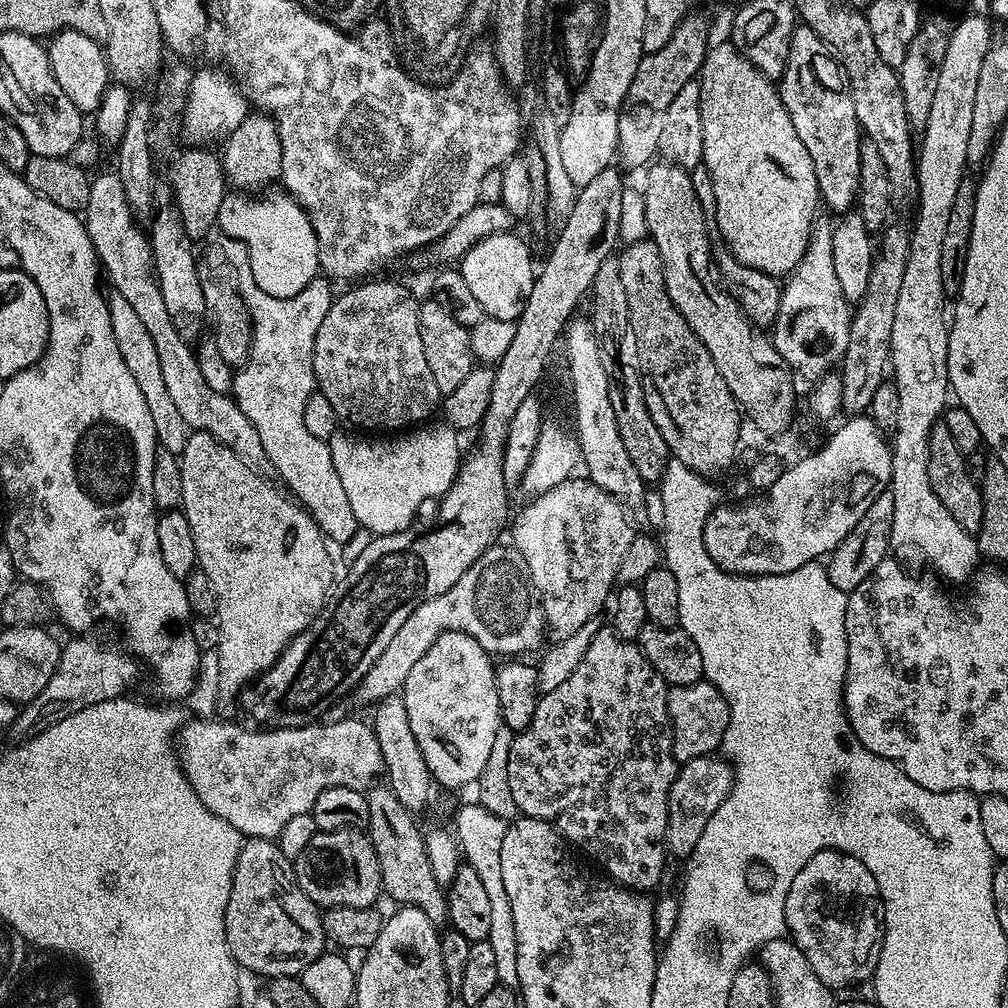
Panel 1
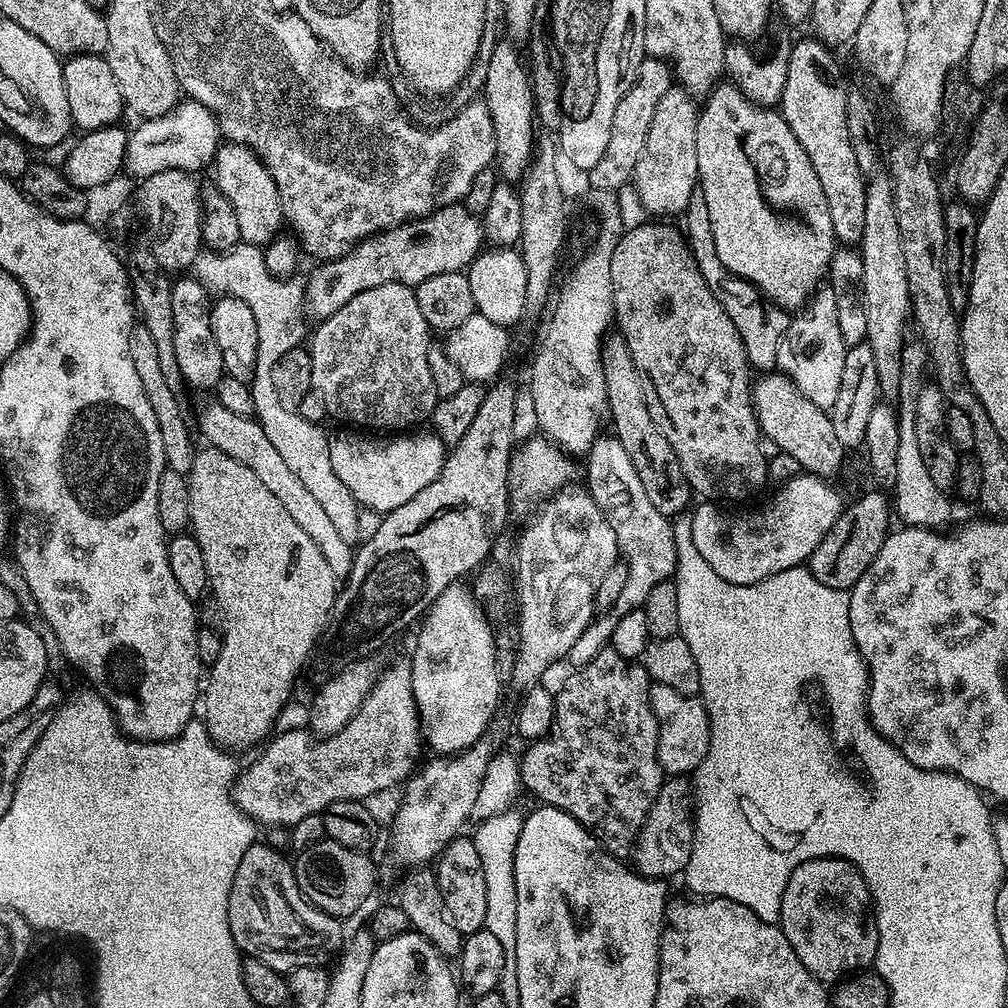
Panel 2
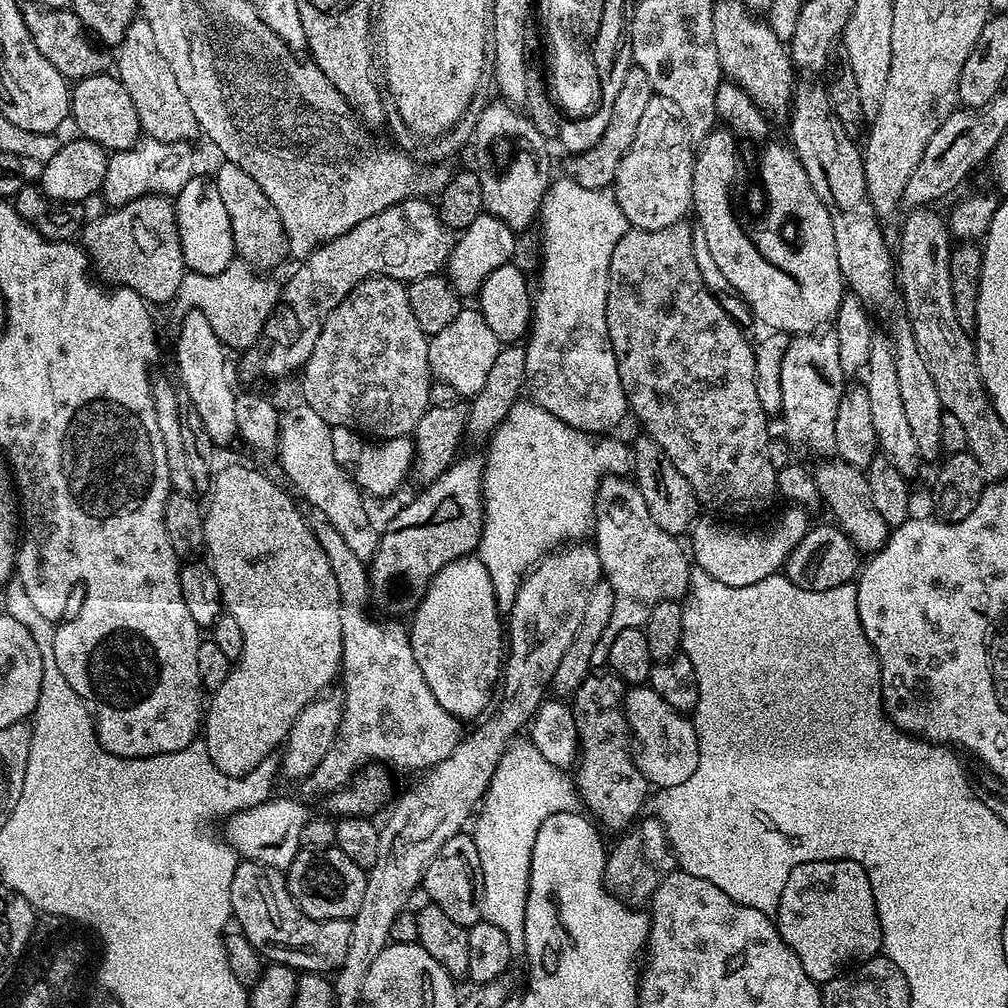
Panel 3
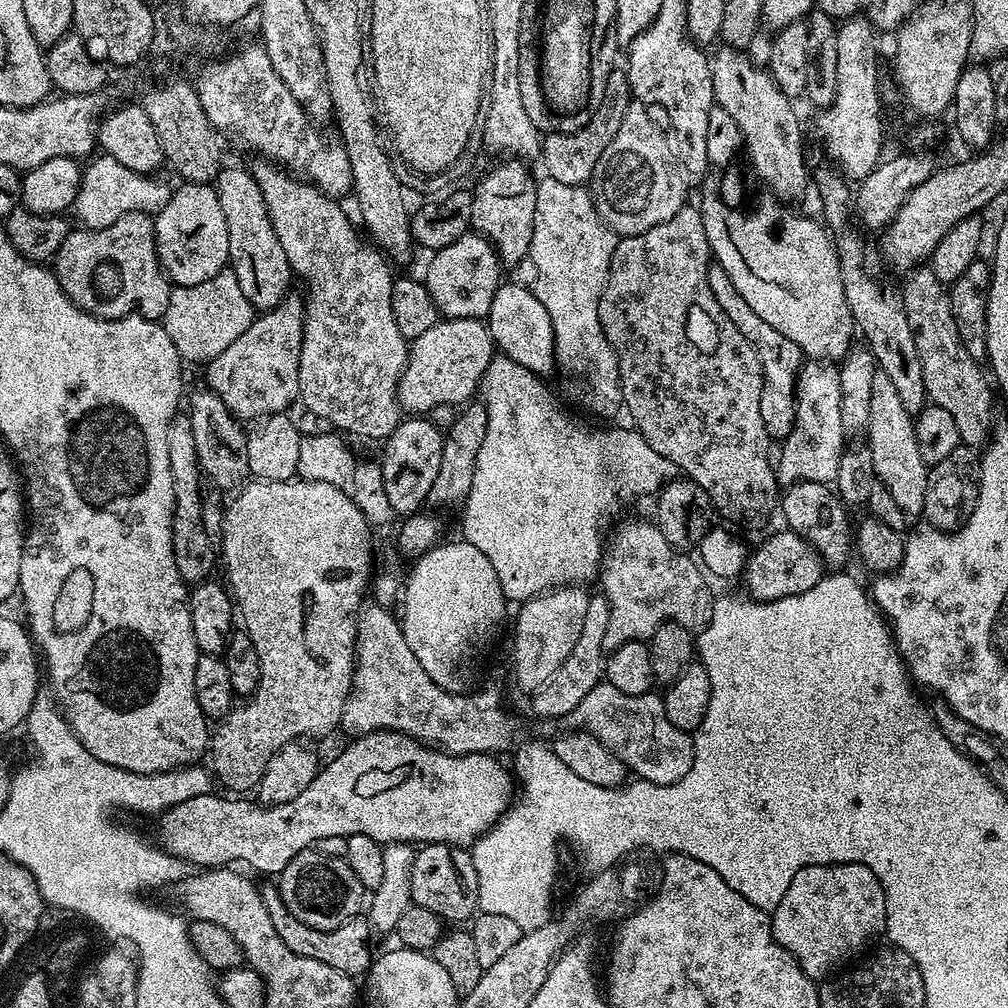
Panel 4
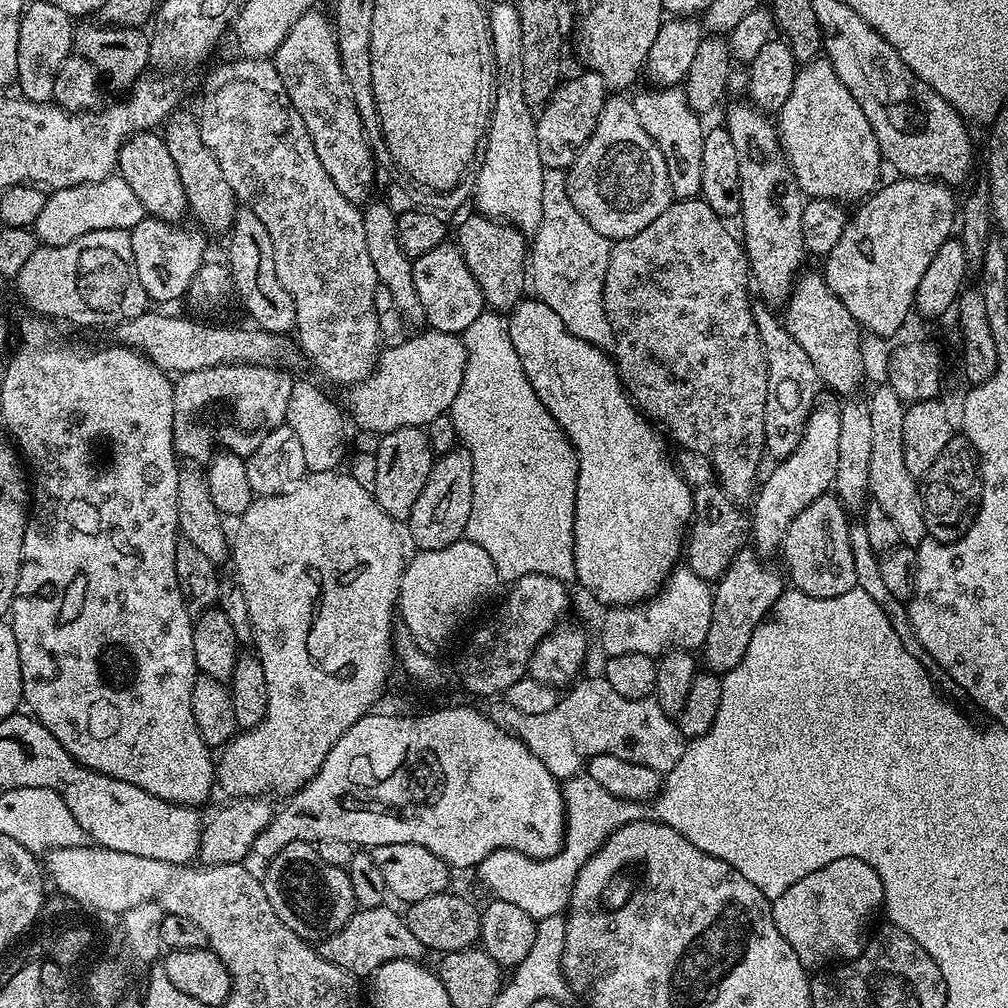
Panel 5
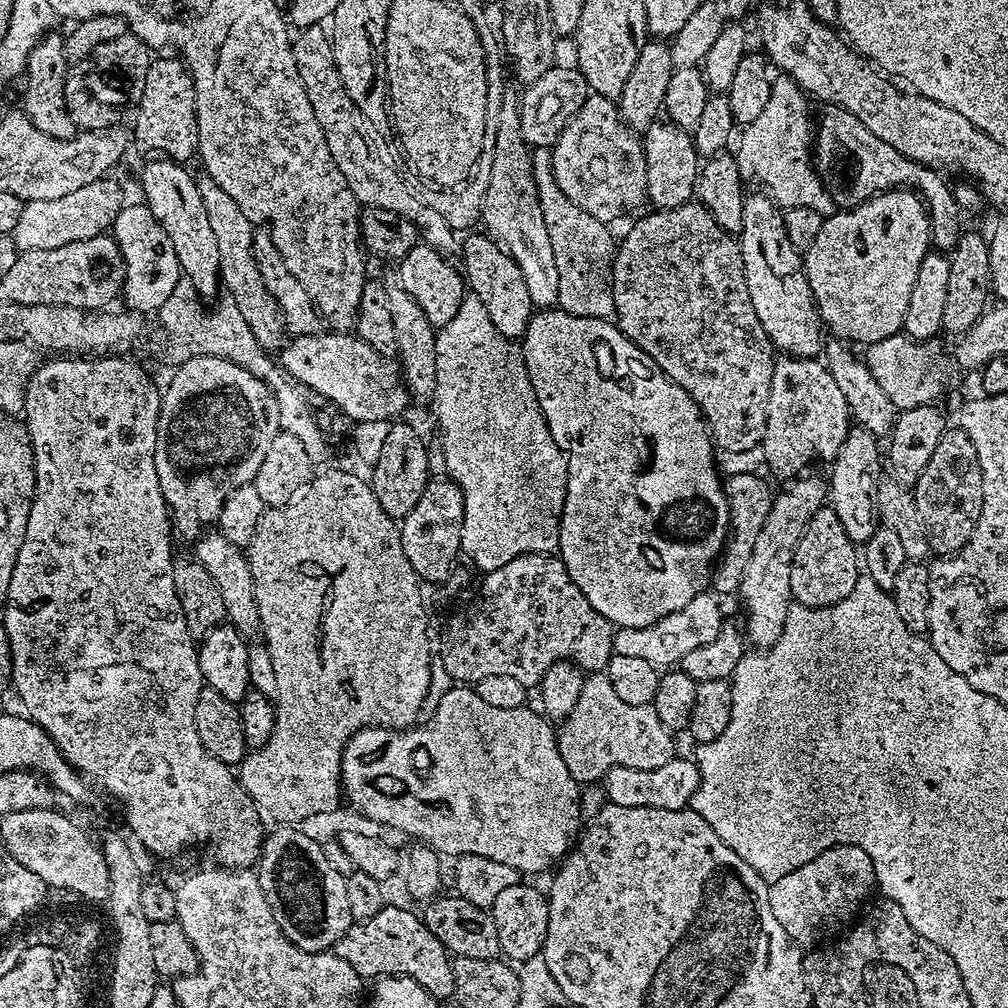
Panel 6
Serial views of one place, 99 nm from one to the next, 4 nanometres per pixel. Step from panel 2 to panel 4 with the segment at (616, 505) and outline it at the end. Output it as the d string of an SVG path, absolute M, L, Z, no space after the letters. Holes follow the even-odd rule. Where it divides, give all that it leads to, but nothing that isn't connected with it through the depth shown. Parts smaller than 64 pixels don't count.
M628 520L617 526L612 548L603 549L598 577L599 591L610 606L610 623L602 641L606 654L631 640L651 640L654 630L667 620L681 624L693 634L707 626L712 617L714 595L708 589L705 573L688 555L687 551L668 544L655 523Z

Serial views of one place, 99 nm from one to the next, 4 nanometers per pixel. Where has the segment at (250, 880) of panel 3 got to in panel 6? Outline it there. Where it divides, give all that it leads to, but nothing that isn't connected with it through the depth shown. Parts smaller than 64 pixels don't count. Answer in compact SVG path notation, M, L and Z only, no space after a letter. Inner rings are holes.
M385 906L374 918L353 923L346 934L342 934L334 951L338 958L342 958L342 962L350 962L361 978L405 976L418 982L418 986L441 1002L447 1001L447 996L449 999L456 991L453 957L444 949L442 942L430 934L423 919L408 908Z

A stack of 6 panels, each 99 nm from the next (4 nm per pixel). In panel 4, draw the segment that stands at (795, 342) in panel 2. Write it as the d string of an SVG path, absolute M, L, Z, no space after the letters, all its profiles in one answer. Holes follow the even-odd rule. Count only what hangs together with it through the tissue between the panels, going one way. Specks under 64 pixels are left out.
M832 362L805 363L796 377L796 417L790 434L782 442L782 462L776 468L776 483L781 486L798 482L831 485L846 449L844 439L839 367Z

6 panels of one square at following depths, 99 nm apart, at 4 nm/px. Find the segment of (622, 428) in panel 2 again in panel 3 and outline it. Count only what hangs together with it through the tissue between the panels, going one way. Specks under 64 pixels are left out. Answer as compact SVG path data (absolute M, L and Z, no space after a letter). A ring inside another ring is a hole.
M640 434L636 440L636 445L630 448L631 467L636 470L634 483L640 489L642 498L646 502L646 510L650 510L650 518L662 526L671 536L679 537L680 532L687 533L698 519L698 501L690 482L682 478L682 474L676 471L674 462L666 458L662 446L654 442L647 434Z

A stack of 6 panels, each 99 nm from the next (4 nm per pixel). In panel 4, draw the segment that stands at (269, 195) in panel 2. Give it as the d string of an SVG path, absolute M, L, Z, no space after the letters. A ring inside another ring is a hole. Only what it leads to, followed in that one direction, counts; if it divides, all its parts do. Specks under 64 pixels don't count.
M227 168L219 170L214 186L227 224L229 265L238 278L242 294L253 309L260 312L272 311L288 294L292 271L285 250L274 233L273 223L269 220L259 181L240 168Z

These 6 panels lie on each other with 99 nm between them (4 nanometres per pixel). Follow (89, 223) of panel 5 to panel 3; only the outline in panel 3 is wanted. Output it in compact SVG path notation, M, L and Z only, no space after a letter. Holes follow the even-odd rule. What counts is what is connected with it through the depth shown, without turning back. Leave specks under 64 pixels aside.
M151 138L137 140L133 148L111 153L106 166L106 178L102 197L113 209L134 202L143 196L167 196L175 198L182 186L190 182L194 175L192 169L192 147L188 142L162 142Z

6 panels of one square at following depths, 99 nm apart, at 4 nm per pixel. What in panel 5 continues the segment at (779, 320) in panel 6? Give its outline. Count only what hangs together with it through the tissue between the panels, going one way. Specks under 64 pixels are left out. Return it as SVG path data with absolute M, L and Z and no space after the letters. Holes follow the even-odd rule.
M736 104L728 112L726 127L734 146L740 152L738 178L740 179L740 215L744 220L742 247L750 261L750 276L760 287L767 303L783 305L792 295L792 289L801 271L800 263L806 257L804 246L804 213L806 197L796 184L792 171L780 146L778 128L755 104Z

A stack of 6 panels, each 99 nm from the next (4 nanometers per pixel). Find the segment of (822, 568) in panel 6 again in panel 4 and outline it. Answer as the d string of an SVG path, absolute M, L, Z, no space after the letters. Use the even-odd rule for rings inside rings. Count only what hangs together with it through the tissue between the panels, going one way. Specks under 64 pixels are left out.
M798 482L787 485L778 500L778 508L784 511L784 520L789 529L797 532L832 570L840 570L854 552L854 528L848 525L849 509L845 507L837 493L829 485L818 482Z

